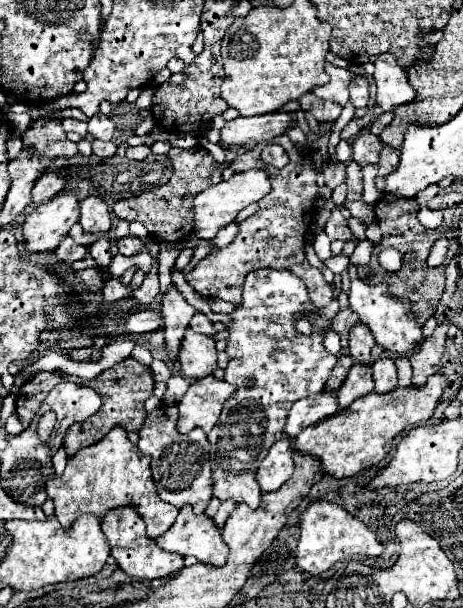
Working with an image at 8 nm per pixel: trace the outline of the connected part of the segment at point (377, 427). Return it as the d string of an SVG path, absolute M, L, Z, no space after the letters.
M437 372L427 380L425 386L419 388L397 386L387 394L379 394L373 390L355 400L355 404L349 404L337 414L325 418L323 422L303 428L303 432L297 436L297 450L321 458L321 468L325 474L331 474L335 478L355 476L357 472L375 466L387 456L385 444L389 444L393 436L397 436L409 424L425 422L433 416L435 404L443 394L445 382L447 376Z

